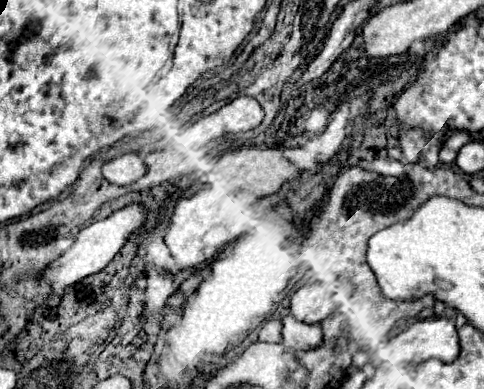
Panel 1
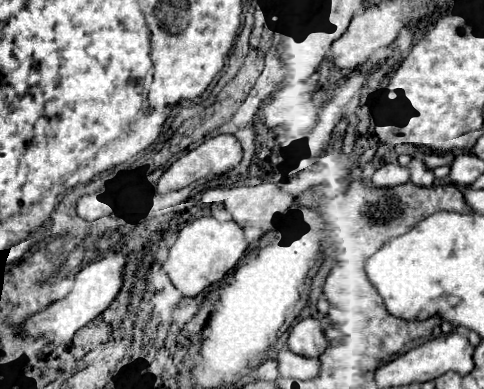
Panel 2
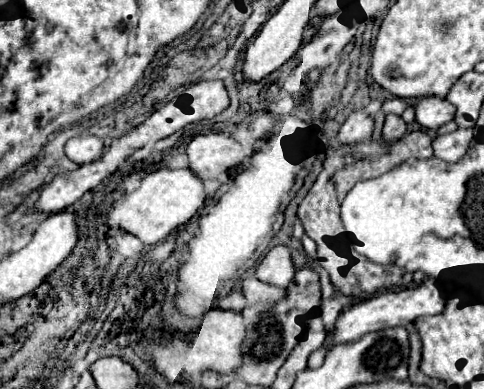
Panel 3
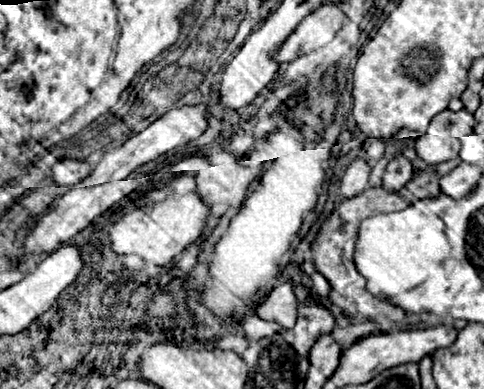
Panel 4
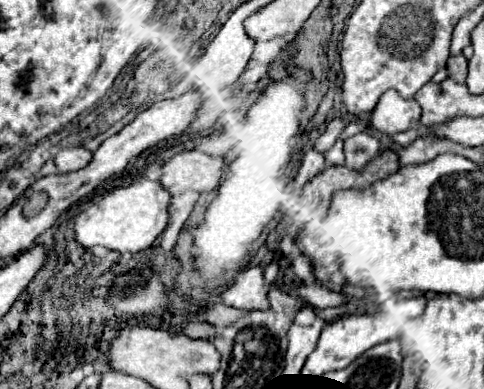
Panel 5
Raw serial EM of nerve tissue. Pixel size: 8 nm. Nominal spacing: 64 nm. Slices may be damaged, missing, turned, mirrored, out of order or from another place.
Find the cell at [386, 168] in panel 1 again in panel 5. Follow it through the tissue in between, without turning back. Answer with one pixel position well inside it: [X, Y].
[314, 162]

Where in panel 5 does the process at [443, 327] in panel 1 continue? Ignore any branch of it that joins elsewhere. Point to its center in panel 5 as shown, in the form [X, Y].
[341, 341]

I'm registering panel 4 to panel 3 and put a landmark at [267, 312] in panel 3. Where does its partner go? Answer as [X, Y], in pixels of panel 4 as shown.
[278, 350]

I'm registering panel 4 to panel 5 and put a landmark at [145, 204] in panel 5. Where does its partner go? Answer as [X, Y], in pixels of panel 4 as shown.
[172, 215]

